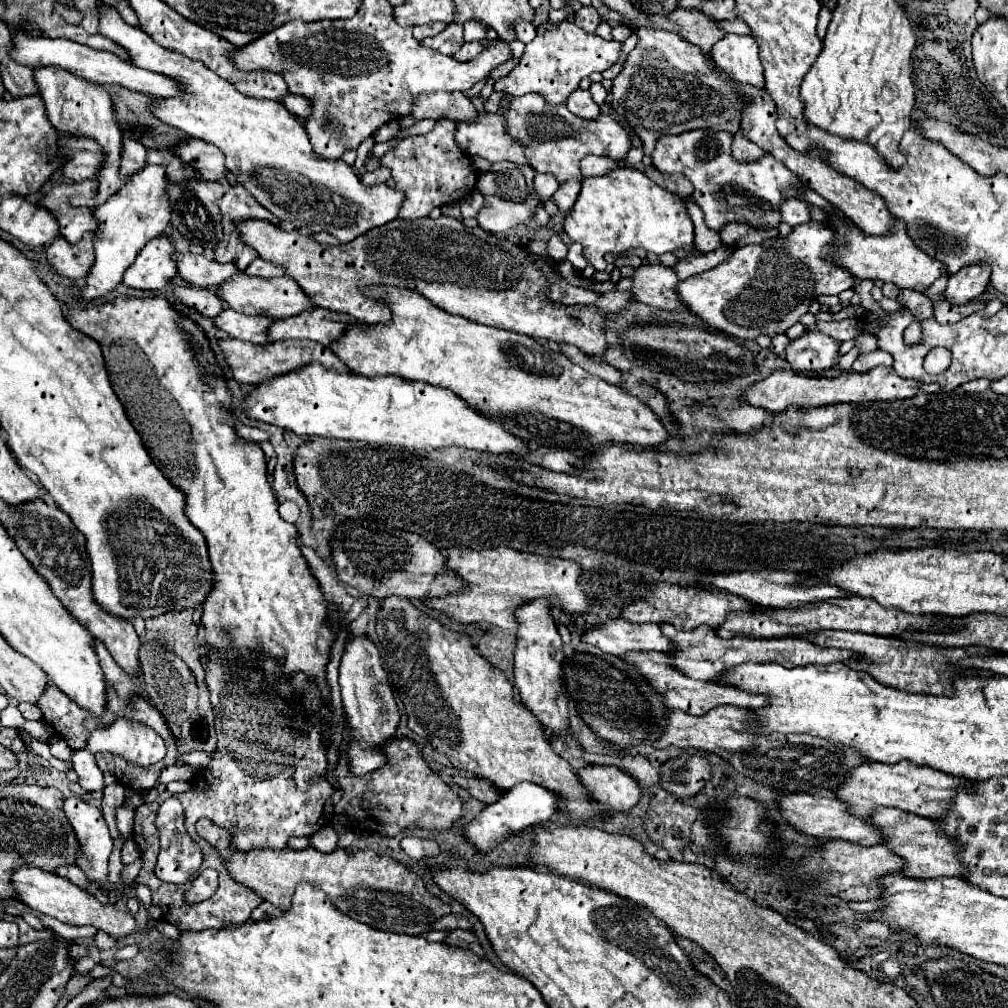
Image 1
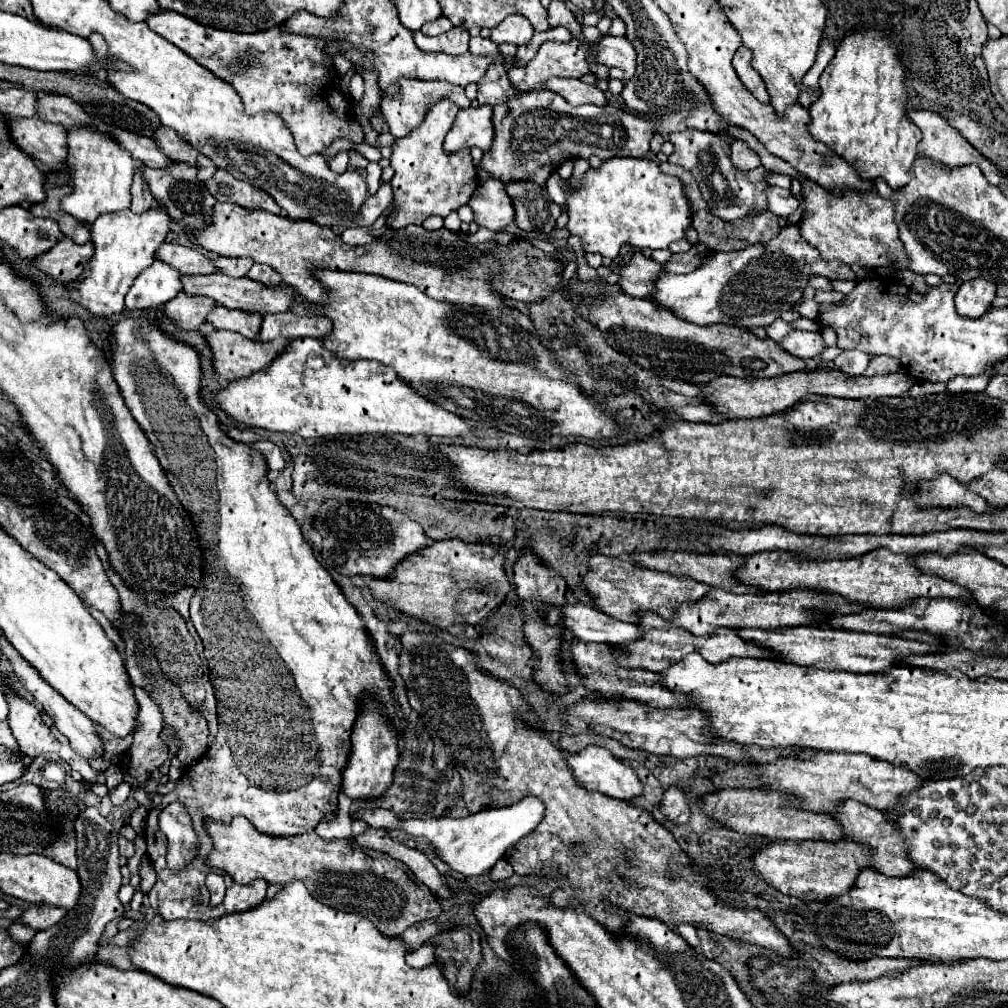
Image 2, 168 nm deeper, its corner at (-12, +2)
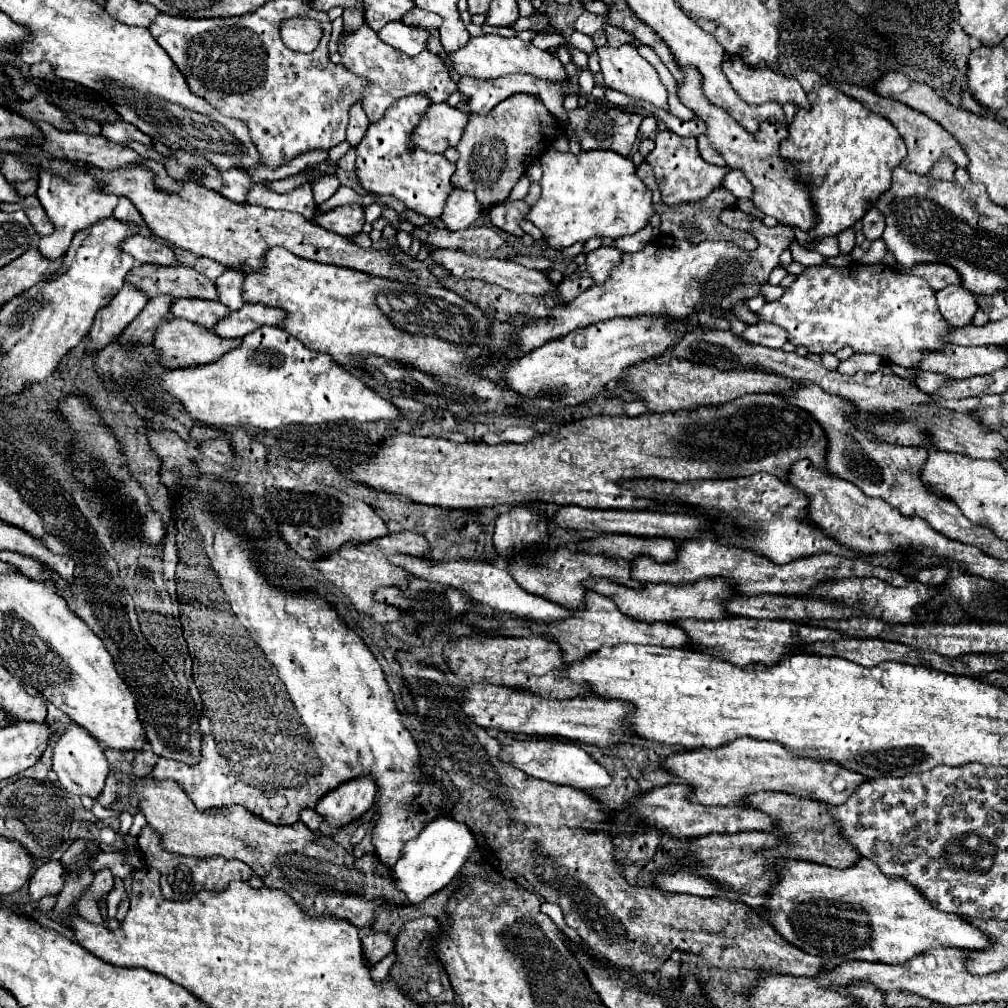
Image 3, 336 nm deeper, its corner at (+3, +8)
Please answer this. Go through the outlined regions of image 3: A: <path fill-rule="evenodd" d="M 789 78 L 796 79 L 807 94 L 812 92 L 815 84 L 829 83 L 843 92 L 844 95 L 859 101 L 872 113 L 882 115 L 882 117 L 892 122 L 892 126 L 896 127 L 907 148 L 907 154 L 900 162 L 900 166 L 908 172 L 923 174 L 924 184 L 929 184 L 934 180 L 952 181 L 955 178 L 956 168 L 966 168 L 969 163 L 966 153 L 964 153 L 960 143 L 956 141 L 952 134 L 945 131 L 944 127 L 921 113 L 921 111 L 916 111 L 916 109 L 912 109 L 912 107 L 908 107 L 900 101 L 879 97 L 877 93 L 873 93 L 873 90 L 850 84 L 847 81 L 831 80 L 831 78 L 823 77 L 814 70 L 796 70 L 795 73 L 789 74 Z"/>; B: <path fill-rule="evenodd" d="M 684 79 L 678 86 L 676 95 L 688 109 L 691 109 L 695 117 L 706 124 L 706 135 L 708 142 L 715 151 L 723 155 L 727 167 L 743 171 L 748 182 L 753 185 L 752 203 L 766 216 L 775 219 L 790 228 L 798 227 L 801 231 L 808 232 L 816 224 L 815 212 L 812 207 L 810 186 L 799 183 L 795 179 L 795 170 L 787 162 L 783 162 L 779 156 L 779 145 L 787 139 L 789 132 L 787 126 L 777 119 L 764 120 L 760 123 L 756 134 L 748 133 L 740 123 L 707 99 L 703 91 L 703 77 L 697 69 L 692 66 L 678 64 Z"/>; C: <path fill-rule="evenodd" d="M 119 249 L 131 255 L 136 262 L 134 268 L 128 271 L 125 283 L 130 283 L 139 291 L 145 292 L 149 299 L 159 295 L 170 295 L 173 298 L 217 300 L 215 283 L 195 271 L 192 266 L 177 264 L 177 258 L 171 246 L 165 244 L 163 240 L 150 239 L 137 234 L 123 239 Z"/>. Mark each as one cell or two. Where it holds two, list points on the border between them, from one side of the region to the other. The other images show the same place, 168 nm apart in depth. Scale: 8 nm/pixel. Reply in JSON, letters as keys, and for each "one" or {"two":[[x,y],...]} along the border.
{"A":{"two":[[957,166],[946,154],[943,154],[923,175]]},"B":"one","C":{"two":[[136,263],[156,264],[176,264]]}}

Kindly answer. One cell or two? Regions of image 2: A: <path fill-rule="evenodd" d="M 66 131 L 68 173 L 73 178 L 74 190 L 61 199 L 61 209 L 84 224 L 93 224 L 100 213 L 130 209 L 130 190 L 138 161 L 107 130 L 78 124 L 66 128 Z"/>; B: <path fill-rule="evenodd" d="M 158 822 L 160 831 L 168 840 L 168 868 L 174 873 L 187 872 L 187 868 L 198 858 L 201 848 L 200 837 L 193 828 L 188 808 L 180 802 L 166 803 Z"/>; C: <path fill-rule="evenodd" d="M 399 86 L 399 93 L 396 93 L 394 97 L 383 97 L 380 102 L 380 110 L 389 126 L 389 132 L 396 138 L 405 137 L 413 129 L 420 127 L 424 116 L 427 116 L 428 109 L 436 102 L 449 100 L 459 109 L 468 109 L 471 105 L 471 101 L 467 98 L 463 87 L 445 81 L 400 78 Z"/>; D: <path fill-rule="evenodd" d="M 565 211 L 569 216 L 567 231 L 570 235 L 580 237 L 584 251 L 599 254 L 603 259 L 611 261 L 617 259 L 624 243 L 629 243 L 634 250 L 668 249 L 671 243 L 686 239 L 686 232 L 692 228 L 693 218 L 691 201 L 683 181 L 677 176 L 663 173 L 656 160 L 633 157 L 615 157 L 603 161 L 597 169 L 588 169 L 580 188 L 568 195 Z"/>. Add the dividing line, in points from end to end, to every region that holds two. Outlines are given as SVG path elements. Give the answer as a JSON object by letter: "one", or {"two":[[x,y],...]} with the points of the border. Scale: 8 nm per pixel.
{"A":"one","B":"one","C":"one","D":"one"}

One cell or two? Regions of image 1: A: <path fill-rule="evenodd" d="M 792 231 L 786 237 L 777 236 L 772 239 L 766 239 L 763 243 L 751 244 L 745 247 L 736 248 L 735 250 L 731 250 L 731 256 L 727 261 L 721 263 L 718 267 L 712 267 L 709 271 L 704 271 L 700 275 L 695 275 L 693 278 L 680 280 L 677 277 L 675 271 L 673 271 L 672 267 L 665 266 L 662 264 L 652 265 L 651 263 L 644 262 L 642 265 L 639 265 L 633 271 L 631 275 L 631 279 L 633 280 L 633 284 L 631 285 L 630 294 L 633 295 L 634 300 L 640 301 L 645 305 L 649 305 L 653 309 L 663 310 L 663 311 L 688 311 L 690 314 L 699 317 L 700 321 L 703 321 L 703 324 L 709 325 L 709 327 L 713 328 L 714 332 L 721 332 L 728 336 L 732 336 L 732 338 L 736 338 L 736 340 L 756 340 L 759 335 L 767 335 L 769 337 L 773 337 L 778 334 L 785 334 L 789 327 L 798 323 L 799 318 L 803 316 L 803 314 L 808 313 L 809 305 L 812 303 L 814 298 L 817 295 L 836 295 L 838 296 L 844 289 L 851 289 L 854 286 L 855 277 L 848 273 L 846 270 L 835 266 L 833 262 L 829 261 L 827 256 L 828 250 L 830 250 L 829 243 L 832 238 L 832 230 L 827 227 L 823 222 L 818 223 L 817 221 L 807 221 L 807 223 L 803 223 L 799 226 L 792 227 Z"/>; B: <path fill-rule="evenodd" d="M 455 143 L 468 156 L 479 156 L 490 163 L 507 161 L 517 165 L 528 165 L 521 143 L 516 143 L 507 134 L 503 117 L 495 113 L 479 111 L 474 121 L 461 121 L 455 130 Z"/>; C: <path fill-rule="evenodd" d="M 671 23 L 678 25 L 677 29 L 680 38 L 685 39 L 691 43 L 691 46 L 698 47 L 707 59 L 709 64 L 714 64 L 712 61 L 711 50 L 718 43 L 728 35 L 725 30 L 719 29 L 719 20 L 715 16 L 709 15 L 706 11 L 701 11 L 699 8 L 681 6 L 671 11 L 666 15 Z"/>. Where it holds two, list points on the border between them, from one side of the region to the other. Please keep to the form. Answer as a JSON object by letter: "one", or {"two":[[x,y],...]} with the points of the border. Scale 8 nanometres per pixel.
{"A":{"two":[[679,279],[675,289],[680,302],[686,310]]},"B":"one","C":"one"}

